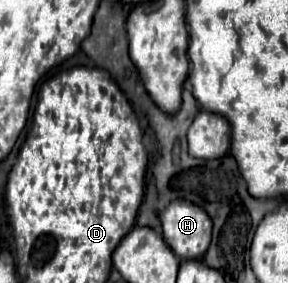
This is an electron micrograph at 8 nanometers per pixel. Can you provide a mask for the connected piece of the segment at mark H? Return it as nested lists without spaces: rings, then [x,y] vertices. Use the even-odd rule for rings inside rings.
[[[187,199],[171,201],[159,215],[163,239],[179,259],[203,259],[211,241],[211,219]]]

